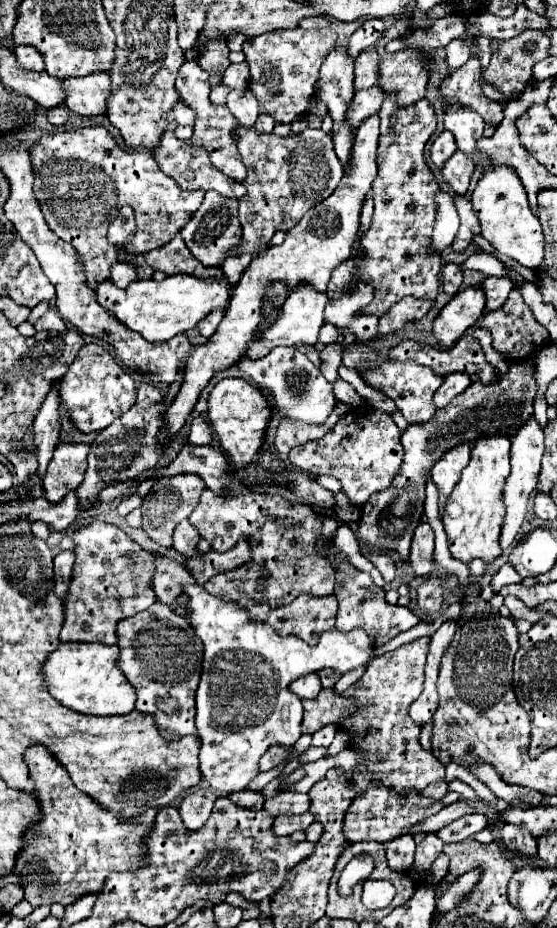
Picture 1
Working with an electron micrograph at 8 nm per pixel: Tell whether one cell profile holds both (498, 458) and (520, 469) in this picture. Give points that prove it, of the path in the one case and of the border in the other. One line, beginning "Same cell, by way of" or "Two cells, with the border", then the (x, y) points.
Two cells, with the border (500, 546), (499, 540), (502, 523), (505, 521), (506, 516), (503, 491), (507, 476), (510, 474), (512, 439)

